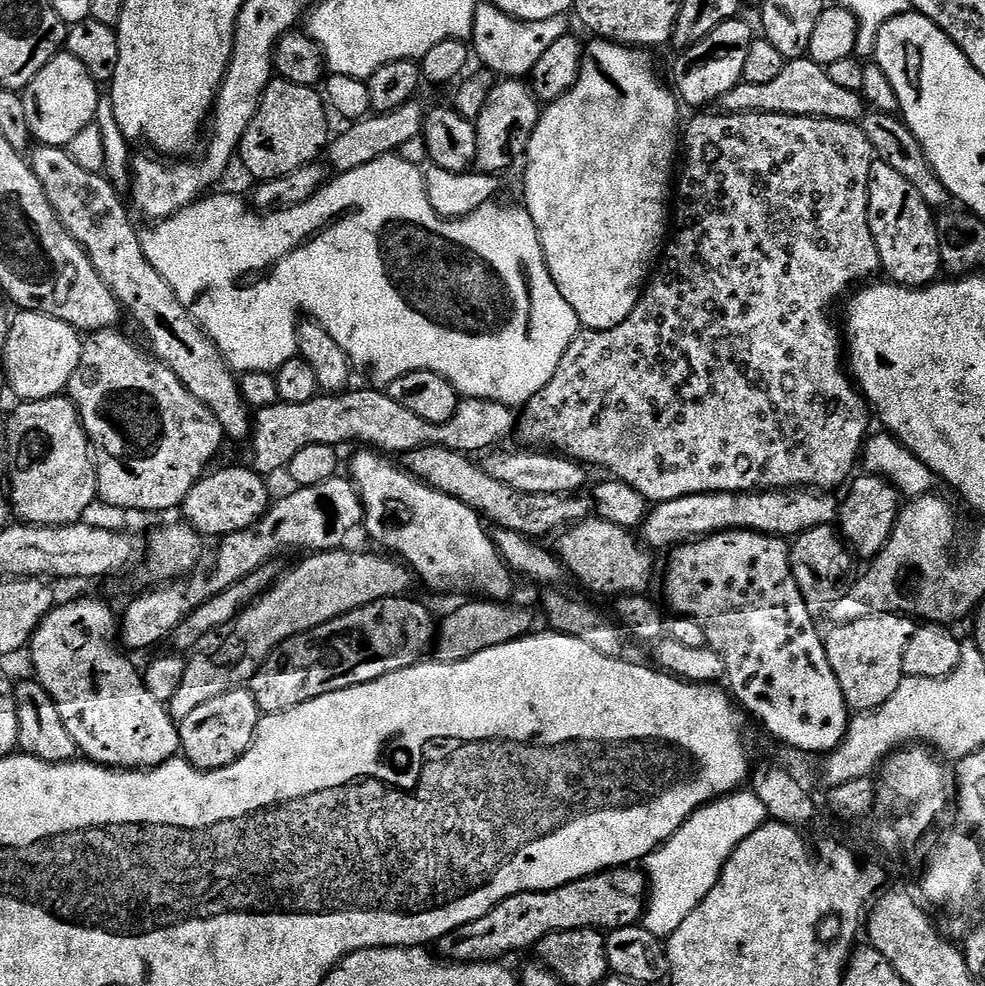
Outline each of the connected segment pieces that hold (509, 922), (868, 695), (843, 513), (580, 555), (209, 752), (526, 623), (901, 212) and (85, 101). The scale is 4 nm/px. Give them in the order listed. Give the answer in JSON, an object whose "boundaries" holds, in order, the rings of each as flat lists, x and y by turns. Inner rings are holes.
{"boundaries":[[[625,866,609,868,606,872,599,872,581,880,570,882,566,886,558,886,549,892,519,892,506,898,490,914,454,930,438,941,438,952,443,959,454,964,482,964,496,962,507,952,524,952,527,948,535,949,546,934,554,934,558,930,582,930,595,928,597,930,611,930,625,928,631,924,640,924,648,907,650,889,648,877,639,867]],[[887,612,870,618,858,618,858,622,836,624,833,632,827,633,824,649,830,658,834,678,838,678,838,686,842,686,844,701,853,713,875,712,890,702,890,694,898,690,905,678,906,646,917,627,913,617]],[[857,475,847,485,848,497,842,500,838,508,838,531,845,544,861,561,871,562,886,546,896,519,900,517,902,493,883,476,863,475]],[[587,518,559,533,555,555,564,564,567,575,584,588,600,596,615,598,644,594,652,584,653,553,627,528,599,518]],[[244,686,231,688,226,694,206,702,206,706,198,706,198,710,178,724,183,759,200,772,222,770,238,762,254,742,261,715,258,702,254,702,251,691]],[[472,598,469,604,456,608,438,624,438,639,434,644,434,652,446,664,462,662,466,658,474,658,474,654,482,654,482,650,490,650,494,646,502,646,511,640,520,640,529,635,532,628,532,612,528,608,508,602,497,602,487,598]],[[873,163,868,187,868,221,870,234,878,246,880,267,891,283,902,288,927,288,941,275,939,240,933,209,914,190,914,186,894,166]],[[61,50,57,56,50,58,32,83,22,90,26,106,26,122,30,122,33,141,41,145,67,149,68,143,86,126,96,119,98,102,102,92,94,78,90,78,90,70,74,58,67,50]]]}

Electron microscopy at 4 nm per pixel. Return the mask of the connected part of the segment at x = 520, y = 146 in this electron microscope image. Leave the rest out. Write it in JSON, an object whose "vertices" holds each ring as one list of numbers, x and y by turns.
{"vertices":[[501,79,492,89,487,89,480,105,480,113,474,118,476,126,476,162,475,167,483,173,504,174,516,159,523,157,530,146,530,138,534,134,534,126,538,126,541,105,532,95,531,87,523,79]]}

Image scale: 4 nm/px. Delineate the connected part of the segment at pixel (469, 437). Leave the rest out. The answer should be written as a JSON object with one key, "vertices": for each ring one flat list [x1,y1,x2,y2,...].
{"vertices":[[376,386,367,387,353,387,343,394,318,394,310,402,277,402,269,408,259,409,255,413,250,433,251,467,268,478,271,472,283,473,294,454,298,454,298,450,306,450,306,446,341,446,348,443,371,446,384,454,407,454,424,447,444,447,465,454,484,454,503,445,500,443,515,433,518,423,517,413,509,405,467,398,461,399,454,414,446,422,426,422,426,418,418,418,414,410,406,410,406,406,394,402,387,391]]}

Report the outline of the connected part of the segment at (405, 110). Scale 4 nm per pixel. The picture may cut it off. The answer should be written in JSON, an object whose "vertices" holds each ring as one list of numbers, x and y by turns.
{"vertices":[[413,98,408,103,398,106,398,110,369,114,355,122,340,137,333,139,326,149,326,160,332,163,333,173,358,170,358,166,366,166,366,162,374,162,383,156,399,153,406,142,421,139,424,130,426,108,419,104,419,99]]}

